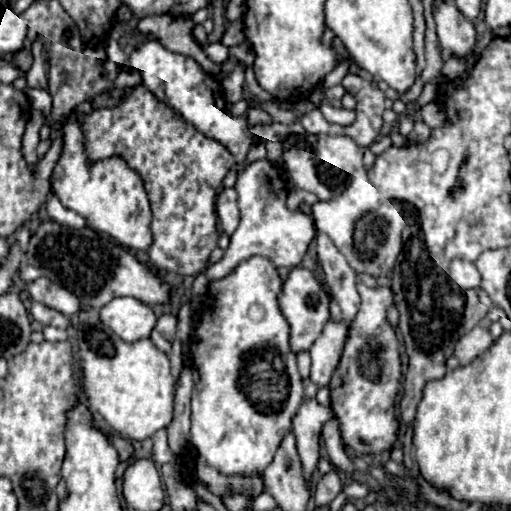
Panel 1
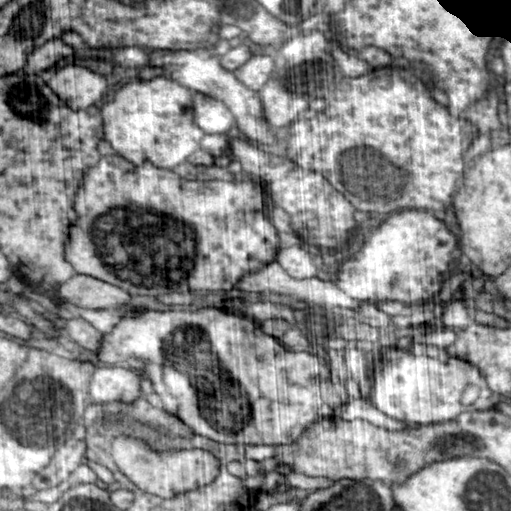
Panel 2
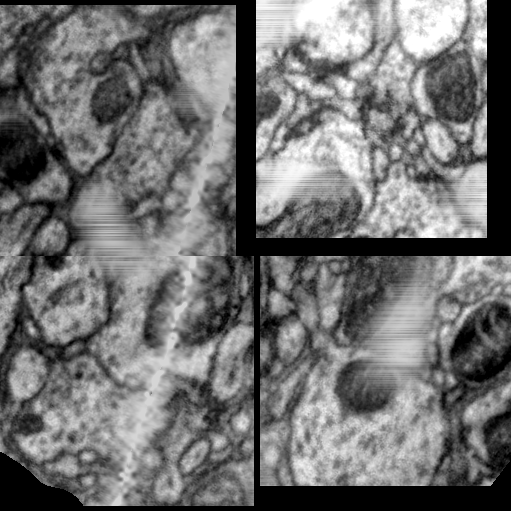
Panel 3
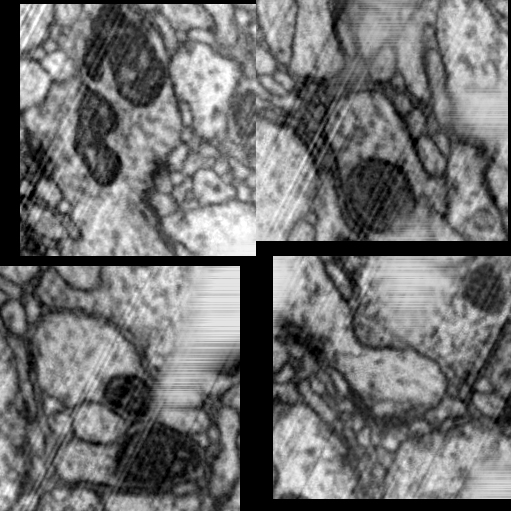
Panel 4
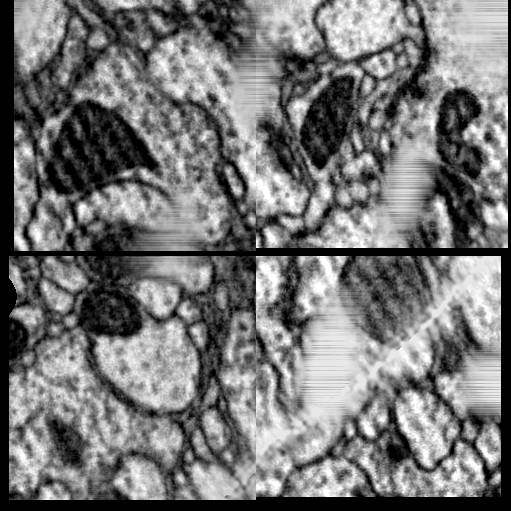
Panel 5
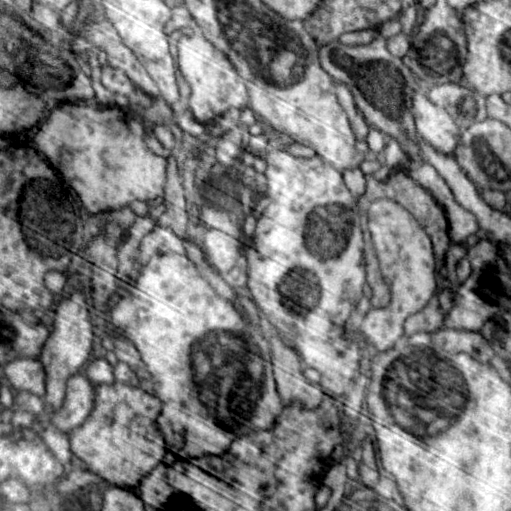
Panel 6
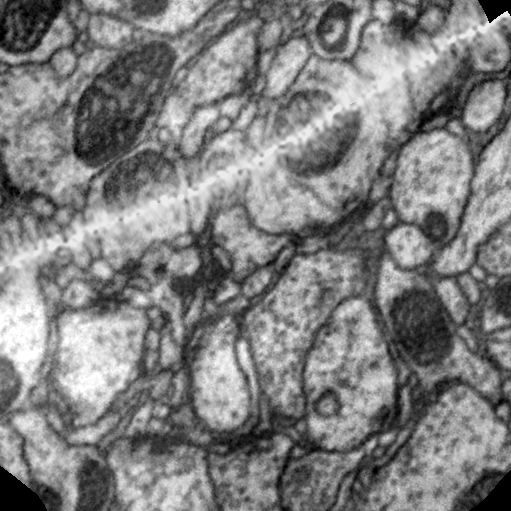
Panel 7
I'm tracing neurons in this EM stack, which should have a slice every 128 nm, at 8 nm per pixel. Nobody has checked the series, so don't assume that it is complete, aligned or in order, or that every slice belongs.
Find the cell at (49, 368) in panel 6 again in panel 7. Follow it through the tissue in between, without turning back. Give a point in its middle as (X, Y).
(505, 164)

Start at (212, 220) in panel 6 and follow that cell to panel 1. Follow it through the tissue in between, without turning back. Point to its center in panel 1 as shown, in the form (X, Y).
(339, 275)

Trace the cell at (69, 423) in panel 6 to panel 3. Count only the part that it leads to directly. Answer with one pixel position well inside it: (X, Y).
(51, 238)

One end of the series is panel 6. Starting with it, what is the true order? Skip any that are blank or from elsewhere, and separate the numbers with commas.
6, 2, 3, 7, 1, 4, 5

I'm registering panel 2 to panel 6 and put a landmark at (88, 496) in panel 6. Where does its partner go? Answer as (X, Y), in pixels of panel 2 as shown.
(118, 65)

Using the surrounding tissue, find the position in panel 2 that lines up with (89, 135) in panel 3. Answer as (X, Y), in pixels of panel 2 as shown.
(323, 151)

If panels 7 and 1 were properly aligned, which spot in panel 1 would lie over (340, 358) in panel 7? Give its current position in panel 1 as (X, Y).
(120, 188)

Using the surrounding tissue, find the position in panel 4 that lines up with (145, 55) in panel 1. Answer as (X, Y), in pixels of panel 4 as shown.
(429, 385)

